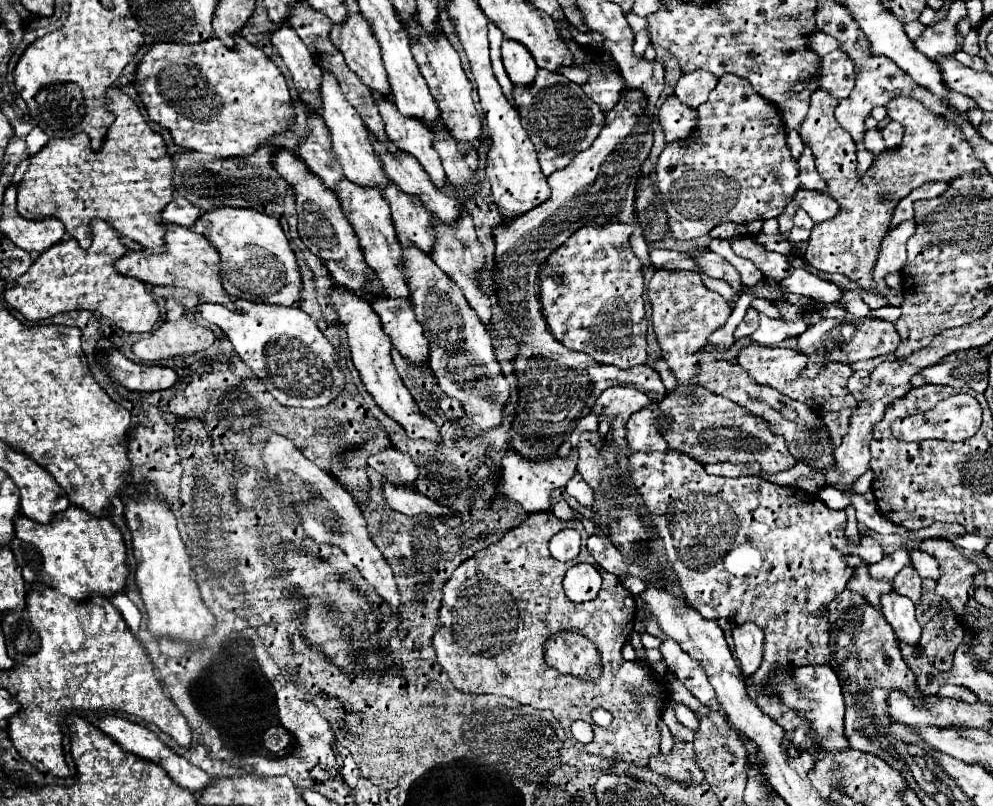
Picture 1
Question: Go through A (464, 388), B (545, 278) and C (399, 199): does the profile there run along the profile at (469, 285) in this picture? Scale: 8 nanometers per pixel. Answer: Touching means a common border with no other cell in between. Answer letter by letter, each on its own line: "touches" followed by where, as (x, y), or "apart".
A: touches (461, 292)
B: apart
C: touches (433, 233)

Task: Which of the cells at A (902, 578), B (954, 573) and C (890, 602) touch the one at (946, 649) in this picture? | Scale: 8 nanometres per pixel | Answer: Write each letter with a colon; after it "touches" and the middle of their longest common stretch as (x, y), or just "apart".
A: touches (920, 594)
B: touches (947, 602)
C: touches (919, 625)

